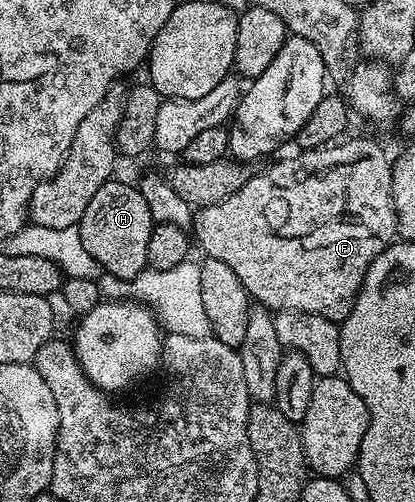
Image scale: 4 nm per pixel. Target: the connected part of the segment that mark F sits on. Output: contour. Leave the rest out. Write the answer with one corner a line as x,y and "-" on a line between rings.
360,138
344,143
323,146
321,150
302,150
295,158
286,158
283,162
268,167
263,174
255,173
246,181
244,188
240,188
240,192
232,192
232,196
228,196
228,200
220,200
220,204
203,206
197,211
192,234
197,245
198,242
202,245
203,255
212,256
216,260
224,260
224,264
228,264
228,268
232,268
232,272
236,272
236,276
240,276
251,299
265,304
271,311
299,310
305,314
319,314
339,324
345,322
346,317
352,312
359,292
362,291
362,281
366,278
372,260
380,252
389,248
391,242
395,241
397,234
394,233
399,233
398,217
394,211
394,201
392,200
394,167
391,155
386,155
385,148
370,138

